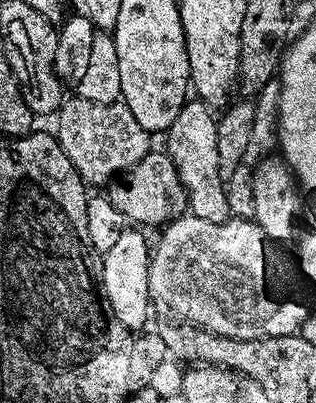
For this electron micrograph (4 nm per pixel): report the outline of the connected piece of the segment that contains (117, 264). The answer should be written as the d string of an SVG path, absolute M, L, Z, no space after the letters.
M127 228L119 236L119 240L100 259L101 292L109 313L126 326L131 332L137 332L149 318L149 260L151 257L151 242L148 242L142 231L137 228Z

